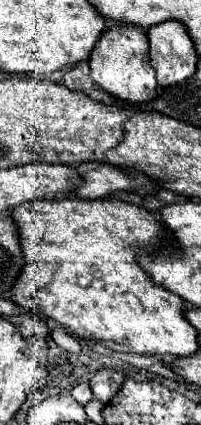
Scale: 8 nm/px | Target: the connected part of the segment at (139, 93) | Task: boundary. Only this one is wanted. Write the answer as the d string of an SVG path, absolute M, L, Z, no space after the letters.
M112 26L106 34L98 40L98 46L90 54L90 76L92 80L106 90L112 98L130 102L130 104L146 104L156 98L156 76L154 68L150 66L148 56L148 38L140 26Z

